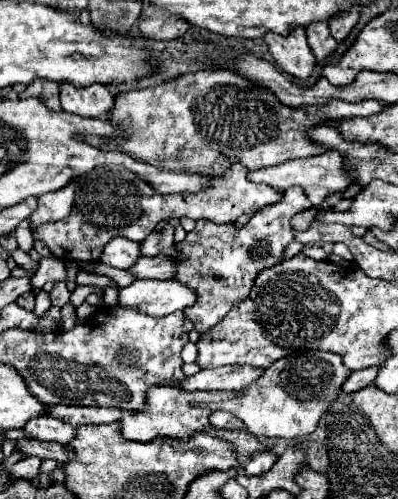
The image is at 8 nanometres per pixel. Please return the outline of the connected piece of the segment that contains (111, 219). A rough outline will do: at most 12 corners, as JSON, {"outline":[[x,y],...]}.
{"outline":[[235,163],[201,193],[157,195],[125,167],[77,179],[75,209],[33,237],[99,261],[165,219],[235,223],[283,195]]}

